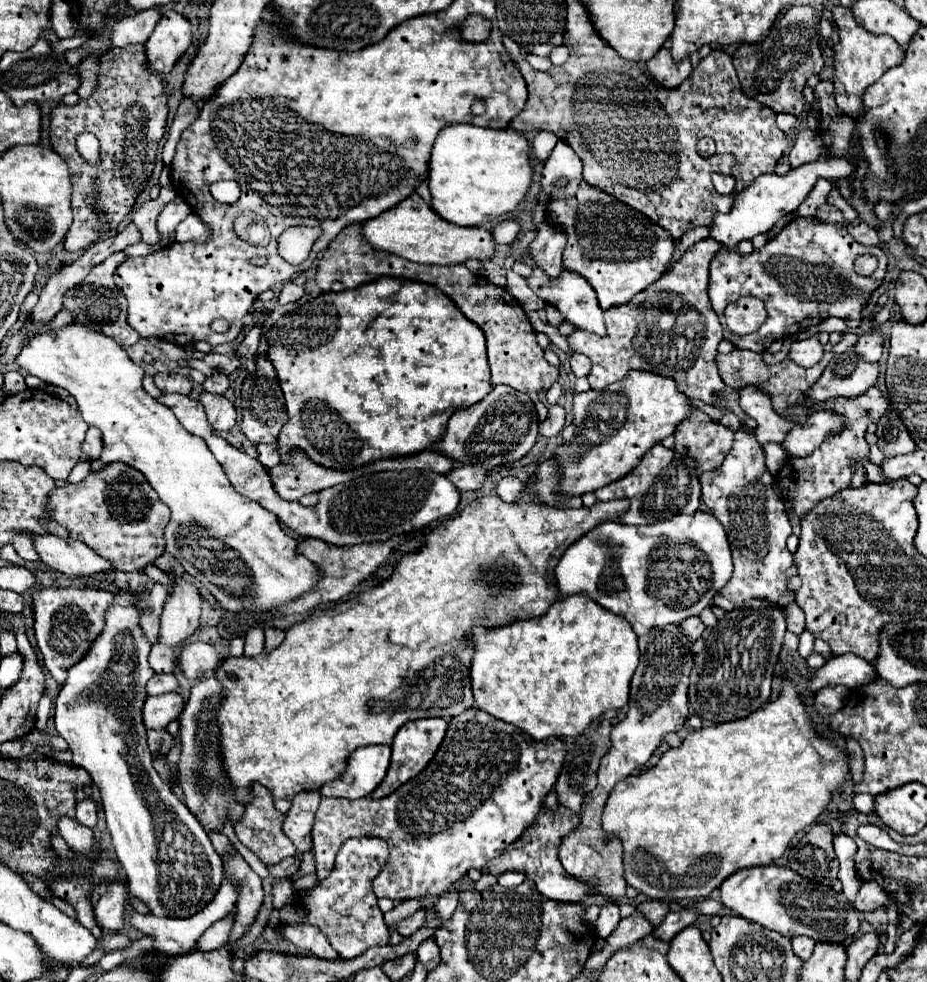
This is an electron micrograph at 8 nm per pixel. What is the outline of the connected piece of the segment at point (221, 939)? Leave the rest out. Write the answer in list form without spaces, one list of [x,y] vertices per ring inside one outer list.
[[[234,913],[226,915],[218,923],[214,923],[210,929],[206,929],[198,941],[198,949],[202,949],[202,951],[220,949],[228,941],[228,935],[232,931],[232,923],[234,923]]]

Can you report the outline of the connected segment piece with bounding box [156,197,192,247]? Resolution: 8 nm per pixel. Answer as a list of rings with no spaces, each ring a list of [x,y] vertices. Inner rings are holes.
[[[176,197],[172,203],[168,203],[160,215],[158,215],[158,221],[156,221],[156,227],[158,227],[158,233],[160,233],[160,245],[166,247],[172,243],[172,233],[176,229],[176,225],[186,217],[186,213],[190,213],[192,209],[188,207],[188,203],[180,197]]]

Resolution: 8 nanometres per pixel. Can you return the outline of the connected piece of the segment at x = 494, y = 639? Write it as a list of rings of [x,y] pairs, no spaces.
[[[586,593],[562,597],[538,617],[516,619],[510,625],[492,629],[474,627],[472,635],[476,653],[470,667],[470,679],[478,709],[512,725],[520,725],[520,729],[536,741],[544,741],[552,735],[580,735],[604,711],[620,709],[628,703],[630,679],[640,659],[638,637],[626,619],[606,611],[586,597]]]

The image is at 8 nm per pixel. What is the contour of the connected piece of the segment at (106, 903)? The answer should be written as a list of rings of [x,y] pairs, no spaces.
[[[112,881],[108,885],[108,891],[100,897],[100,901],[94,907],[94,915],[96,915],[96,923],[104,929],[110,931],[118,931],[124,927],[124,905],[128,901],[128,887],[126,881]]]

